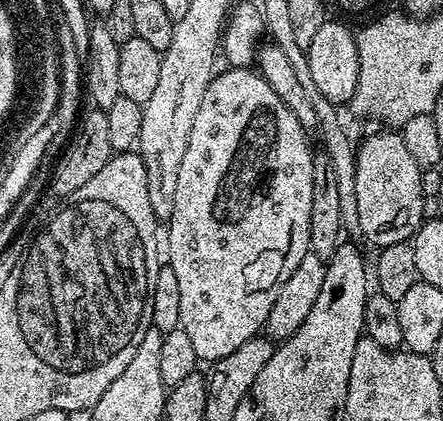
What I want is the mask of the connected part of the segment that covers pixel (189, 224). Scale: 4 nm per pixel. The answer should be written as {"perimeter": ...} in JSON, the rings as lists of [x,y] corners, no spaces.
{"perimeter":[[[226,68],[223,74],[222,71],[215,73],[214,78],[208,84],[208,92],[204,92],[204,100],[200,100],[200,112],[196,112],[196,120],[192,120],[192,136],[188,136],[188,149],[184,152],[184,160],[180,160],[180,176],[176,176],[176,204],[172,204],[172,216],[168,223],[168,229],[170,229],[170,258],[168,258],[168,264],[172,268],[172,272],[176,272],[176,281],[180,287],[179,327],[184,332],[188,332],[188,337],[192,340],[192,349],[203,363],[213,364],[219,362],[224,356],[230,355],[231,352],[236,352],[236,348],[240,348],[240,344],[259,337],[260,331],[265,327],[268,316],[272,312],[272,304],[276,304],[276,296],[280,296],[280,288],[284,288],[284,284],[288,284],[288,278],[299,267],[305,254],[311,251],[310,221],[312,220],[312,184],[314,183],[315,151],[313,149],[310,150],[310,142],[306,138],[309,138],[308,131],[302,127],[300,120],[296,120],[296,116],[292,116],[292,108],[288,108],[288,104],[284,104],[284,100],[280,100],[280,96],[276,92],[272,92],[272,88],[263,80],[261,74],[253,69]]]}

